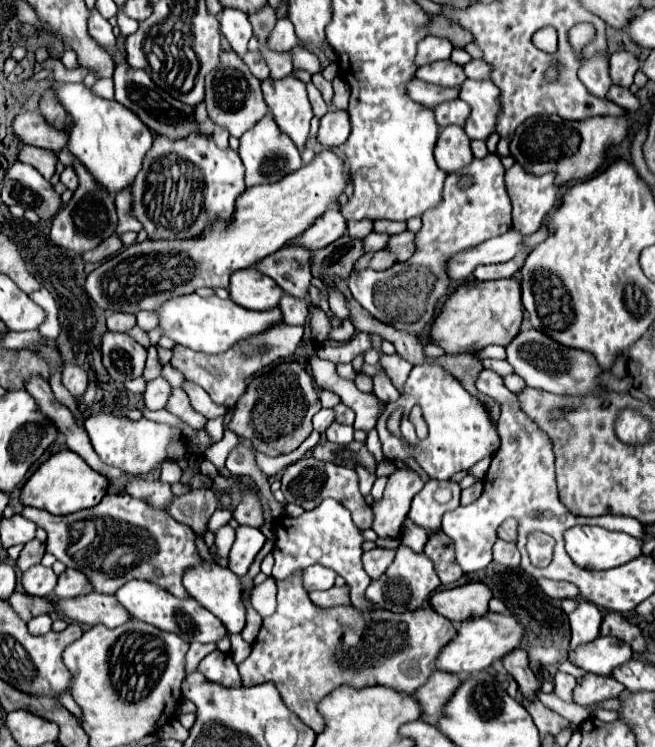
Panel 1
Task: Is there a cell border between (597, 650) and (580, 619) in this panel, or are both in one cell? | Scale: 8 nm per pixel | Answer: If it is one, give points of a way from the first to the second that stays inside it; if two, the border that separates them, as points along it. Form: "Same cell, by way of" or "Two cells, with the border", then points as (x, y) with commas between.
Two cells, with the border (570, 651), (574, 652), (578, 647), (584, 646), (586, 643), (591, 643), (593, 640), (596, 640), (600, 636)

